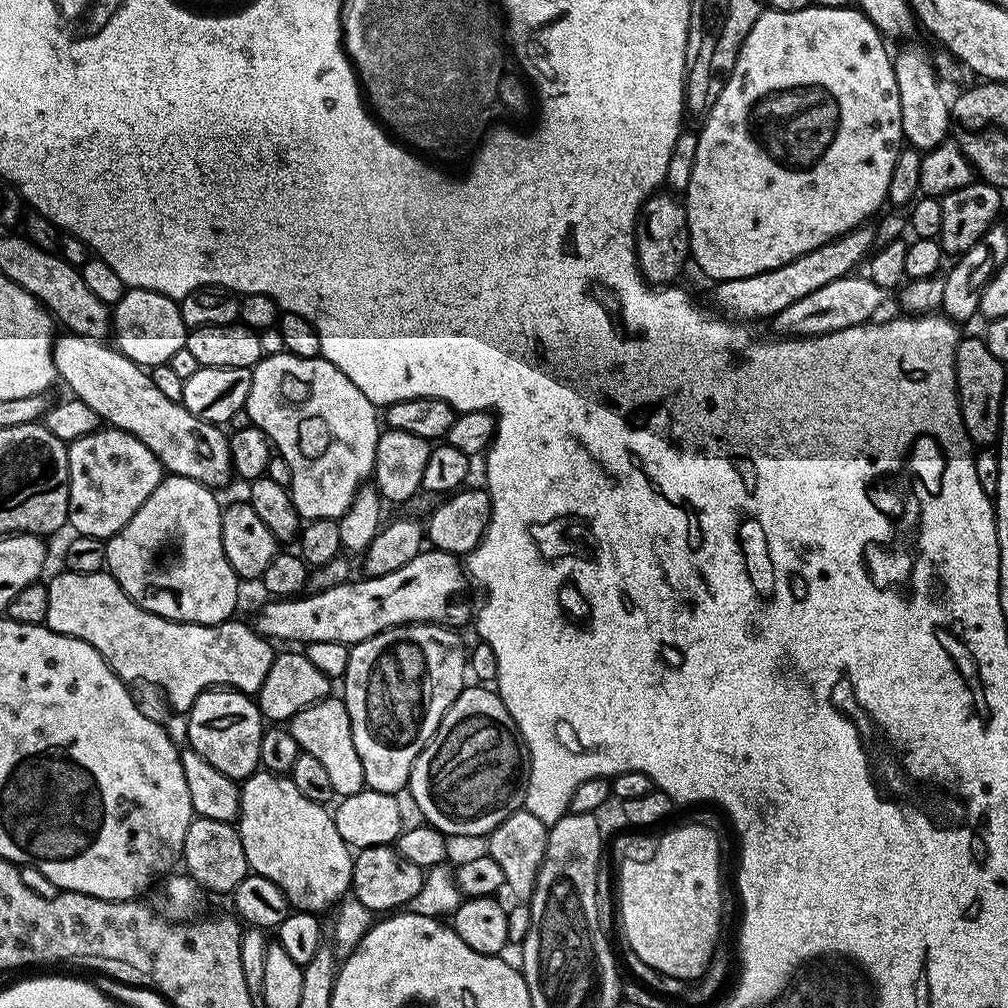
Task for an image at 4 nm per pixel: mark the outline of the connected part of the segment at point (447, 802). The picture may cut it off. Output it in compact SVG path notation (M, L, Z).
M488 686L465 687L453 702L436 733L426 742L410 770L406 789L412 795L416 808L423 819L445 837L480 836L487 837L510 814L521 811L526 787L526 749L520 739L520 728L510 718L502 698Z

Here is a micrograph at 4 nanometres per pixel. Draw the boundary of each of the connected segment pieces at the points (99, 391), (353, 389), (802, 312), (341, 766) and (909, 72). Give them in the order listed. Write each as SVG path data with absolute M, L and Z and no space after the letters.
M57 335L52 341L56 375L72 391L69 393L86 402L105 425L134 434L138 442L150 446L165 473L194 478L194 482L202 482L213 490L220 490L228 479L233 479L228 436L221 425L206 422L190 414L184 403L164 397L158 386L154 386L151 375L141 365L122 355L119 348L107 348L104 340L63 335Z
M283 351L273 356L265 355L256 363L255 368L252 369L252 393L248 396L246 407L253 425L265 432L273 449L275 449L279 456L286 458L286 466L290 466L290 478L292 479L290 491L292 493L292 501L298 510L301 521L339 521L340 517L346 514L346 510L350 510L357 492L360 491L362 485L367 481L364 479L369 479L372 476L372 467L376 461L376 451L378 450L378 438L382 431L382 420L378 415L377 405L372 404L370 398L366 398L366 394L362 394L362 390L358 390L358 386L354 386L354 382L350 382L350 378L346 378L346 374L342 374L342 370L338 370L338 366L334 366L330 361L325 360L323 356L298 358L294 354Z
M849 274L838 278L834 282L826 282L814 290L814 294L806 294L806 298L798 298L794 306L782 310L775 317L774 324L780 328L789 328L789 333L797 337L824 336L827 332L846 330L850 326L867 324L873 319L872 316L884 304L886 289L868 280L864 274Z
M329 698L319 700L316 704L311 704L306 710L302 710L290 721L290 730L298 742L301 752L314 754L318 762L322 762L322 767L326 769L326 774L330 774L333 793L337 797L343 798L350 794L358 794L365 791L366 785L362 774L362 762L358 758L358 750L354 750L354 734L350 730L350 714L346 710L343 699Z
M908 44L900 53L895 53L892 61L894 78L898 82L898 102L902 102L902 130L905 141L911 147L929 152L943 144L950 136L950 100L940 89L936 68L924 48Z

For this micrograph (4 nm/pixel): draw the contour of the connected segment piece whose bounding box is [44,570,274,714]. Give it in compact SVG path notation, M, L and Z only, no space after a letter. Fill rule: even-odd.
M60 570L52 581L47 581L46 587L48 601L44 623L49 628L58 634L66 634L94 646L94 650L102 654L110 670L114 670L120 680L141 680L144 684L161 688L168 695L169 706L180 714L187 714L198 694L209 690L235 690L255 694L259 692L262 682L266 682L266 674L270 674L273 645L251 623L243 624L240 618L223 620L220 624L183 624L177 620L167 620L158 614L150 614L129 598L126 590L118 586L118 582L107 570L94 574Z

